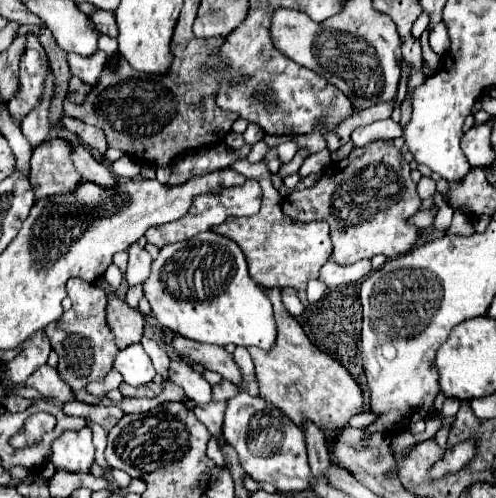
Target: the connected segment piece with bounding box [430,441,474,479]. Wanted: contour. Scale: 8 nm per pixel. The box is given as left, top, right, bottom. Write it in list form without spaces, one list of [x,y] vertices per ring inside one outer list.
[[[466,441],[466,443],[456,445],[454,449],[448,449],[446,455],[442,457],[442,461],[438,461],[434,465],[434,469],[430,471],[430,479],[438,479],[444,473],[462,469],[466,463],[470,463],[472,457],[474,457],[474,441]]]

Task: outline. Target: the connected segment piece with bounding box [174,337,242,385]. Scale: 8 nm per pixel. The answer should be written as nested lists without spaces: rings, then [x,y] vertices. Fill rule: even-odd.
[[[186,337],[174,339],[174,347],[178,347],[178,351],[182,351],[182,355],[186,355],[190,359],[198,359],[198,363],[202,363],[206,369],[220,373],[224,379],[232,381],[234,385],[242,383],[242,373],[240,373],[238,365],[234,363],[232,355],[224,351],[224,347],[190,341]]]

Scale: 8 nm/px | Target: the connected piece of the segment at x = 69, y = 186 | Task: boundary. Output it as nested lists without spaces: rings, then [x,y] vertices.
[[[62,137],[46,139],[32,151],[30,185],[36,201],[50,195],[74,193],[78,183],[82,183],[82,177],[72,163],[72,151],[70,141]]]

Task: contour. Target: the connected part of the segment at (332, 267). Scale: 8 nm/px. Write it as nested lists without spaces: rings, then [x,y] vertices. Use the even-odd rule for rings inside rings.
[[[362,259],[362,261],[352,263],[352,265],[338,265],[336,261],[328,261],[322,267],[322,275],[318,279],[322,279],[328,287],[352,285],[352,283],[362,281],[370,271],[372,271],[370,259]]]

